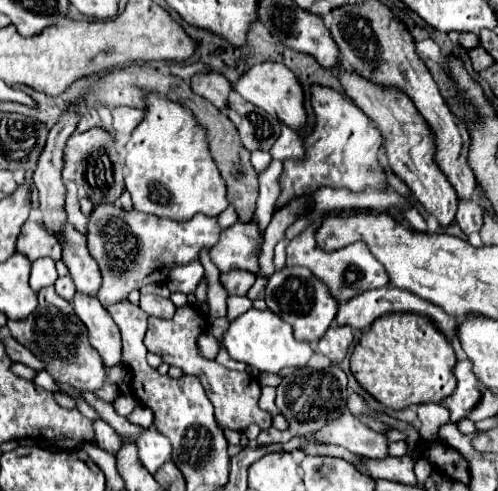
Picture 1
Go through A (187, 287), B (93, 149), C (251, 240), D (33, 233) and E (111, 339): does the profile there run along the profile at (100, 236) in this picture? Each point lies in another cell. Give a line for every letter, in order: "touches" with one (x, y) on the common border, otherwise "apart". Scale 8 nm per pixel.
A: touches (178, 266)
B: touches (105, 200)
C: touches (217, 241)
D: apart
E: touches (100, 302)

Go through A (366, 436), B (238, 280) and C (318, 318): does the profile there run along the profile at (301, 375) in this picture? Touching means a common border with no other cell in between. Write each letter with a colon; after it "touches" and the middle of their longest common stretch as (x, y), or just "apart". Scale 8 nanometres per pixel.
A: touches (329, 421)
B: apart
C: apart

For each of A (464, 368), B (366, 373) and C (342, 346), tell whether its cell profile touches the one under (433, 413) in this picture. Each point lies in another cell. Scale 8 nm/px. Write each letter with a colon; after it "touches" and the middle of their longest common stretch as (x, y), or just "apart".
A: touches (446, 409)
B: touches (429, 402)
C: apart

